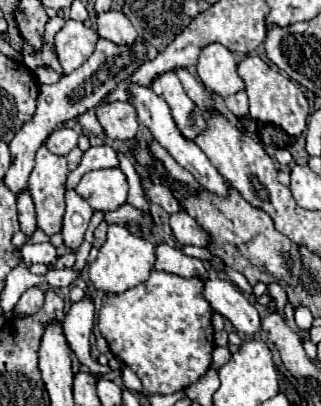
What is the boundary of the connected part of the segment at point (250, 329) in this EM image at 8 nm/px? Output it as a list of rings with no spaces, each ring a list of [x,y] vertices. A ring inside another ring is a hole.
[[[204,279],[202,295],[216,313],[226,317],[236,331],[254,335],[260,329],[260,317],[256,307],[238,291],[238,287],[226,279]]]

